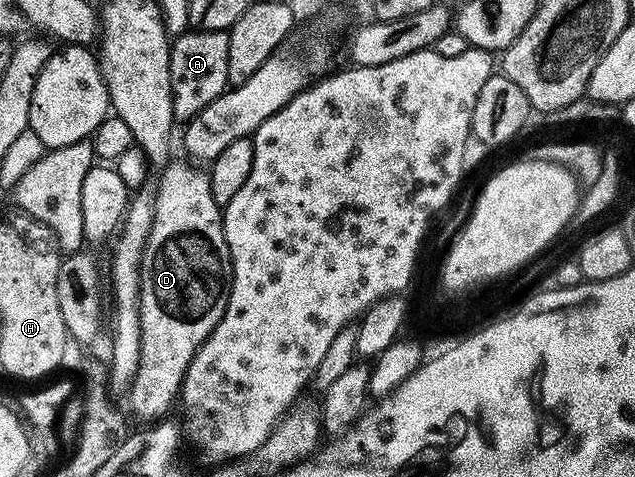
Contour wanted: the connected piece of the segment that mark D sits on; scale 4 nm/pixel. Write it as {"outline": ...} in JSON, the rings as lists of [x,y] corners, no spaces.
{"outline":[[[186,160],[174,161],[162,170],[164,173],[159,179],[159,189],[154,190],[155,214],[143,252],[139,292],[141,359],[135,384],[129,390],[129,398],[131,397],[131,405],[135,408],[136,415],[144,417],[151,421],[150,423],[166,418],[163,416],[174,405],[176,408],[189,363],[201,343],[211,334],[213,327],[221,323],[221,315],[225,315],[231,290],[231,256],[225,243],[223,211],[213,199],[210,176],[204,170],[202,173],[198,164],[188,163]]]}

